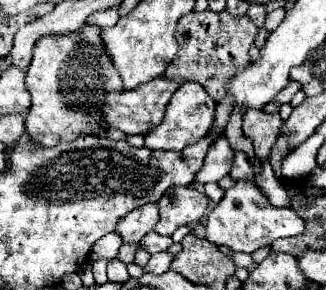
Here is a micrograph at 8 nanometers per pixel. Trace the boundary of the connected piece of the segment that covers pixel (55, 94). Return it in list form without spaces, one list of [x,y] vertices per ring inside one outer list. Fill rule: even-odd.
[[[83,25],[79,31],[47,35],[37,41],[25,73],[25,89],[31,93],[25,133],[33,143],[53,147],[59,141],[73,141],[79,135],[105,135],[109,125],[99,109],[107,93],[123,91],[123,79],[105,51],[99,27]]]

